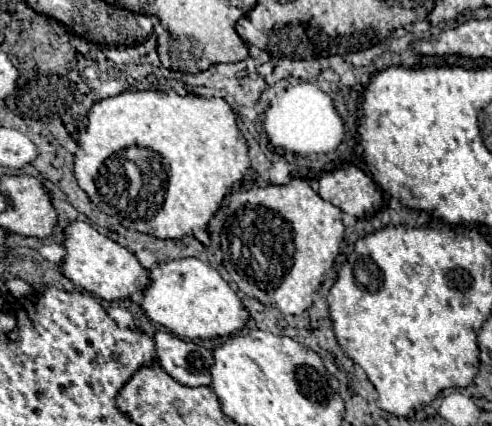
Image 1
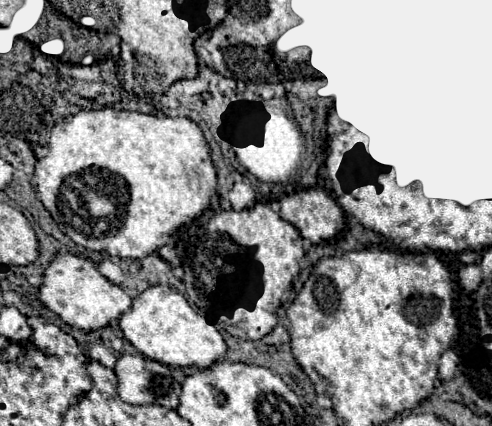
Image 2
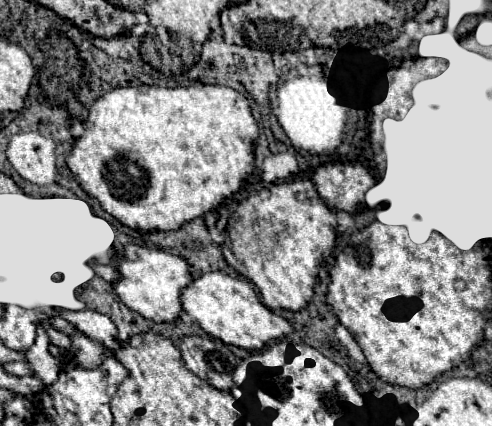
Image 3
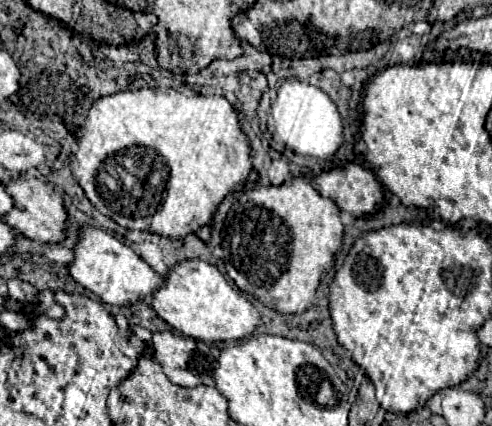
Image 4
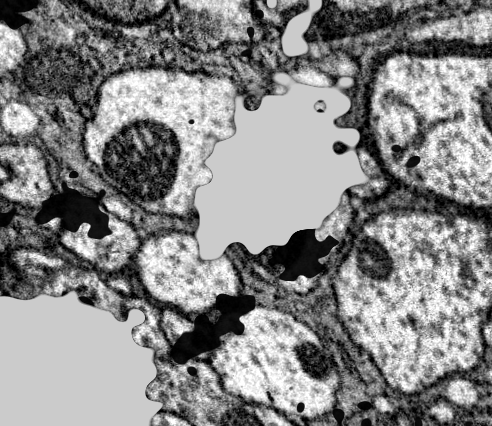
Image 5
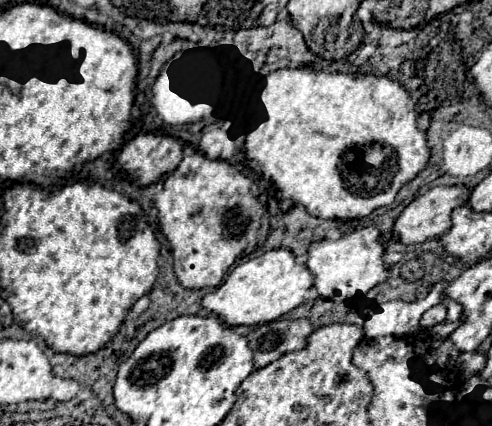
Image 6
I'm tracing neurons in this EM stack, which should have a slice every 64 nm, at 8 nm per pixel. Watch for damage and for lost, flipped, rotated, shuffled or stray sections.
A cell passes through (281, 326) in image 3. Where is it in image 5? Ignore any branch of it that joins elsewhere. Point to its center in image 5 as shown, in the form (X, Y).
(184, 269)

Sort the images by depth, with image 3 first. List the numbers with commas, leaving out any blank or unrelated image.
3, 6, 2, 4, 1, 5

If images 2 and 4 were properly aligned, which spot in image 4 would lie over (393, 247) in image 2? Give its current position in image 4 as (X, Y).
(432, 219)

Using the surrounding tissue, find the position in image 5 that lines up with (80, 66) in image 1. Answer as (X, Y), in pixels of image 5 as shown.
(91, 40)

